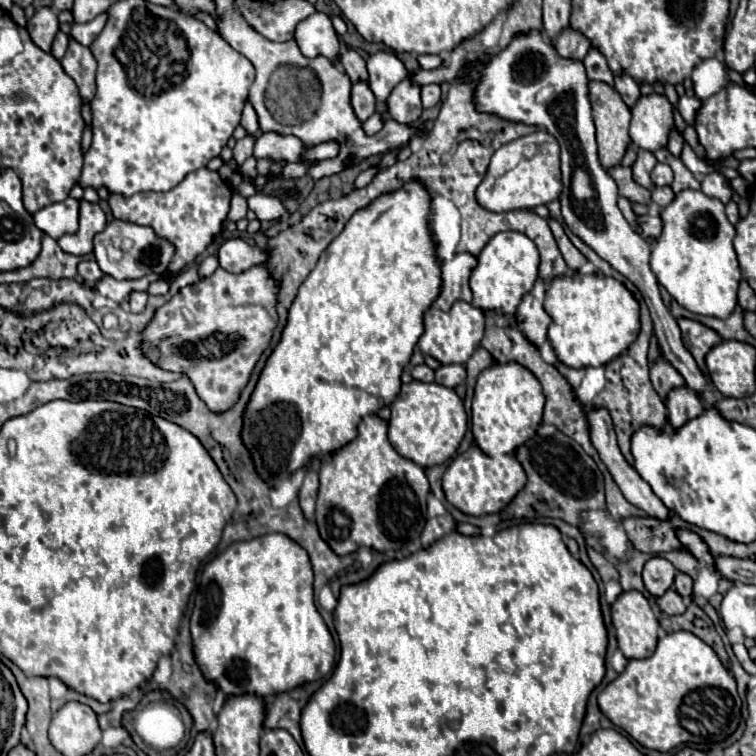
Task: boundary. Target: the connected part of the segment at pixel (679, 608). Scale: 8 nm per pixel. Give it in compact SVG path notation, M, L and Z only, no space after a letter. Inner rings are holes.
M669 588L663 596L659 596L657 602L659 602L659 606L661 606L661 612L665 612L665 614L669 614L669 616L673 616L673 614L683 614L683 612L685 612L685 600L683 600L673 588Z

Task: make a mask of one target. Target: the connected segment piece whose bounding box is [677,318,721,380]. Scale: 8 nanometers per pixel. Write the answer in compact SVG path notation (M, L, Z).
M679 318L677 320L679 328L681 328L681 338L683 338L683 344L685 348L691 352L691 356L695 358L697 366L701 368L701 372L705 374L705 378L709 380L709 372L707 372L707 366L705 366L705 354L721 342L721 336L707 328L705 324L701 322L695 322L695 320L689 320L689 318Z

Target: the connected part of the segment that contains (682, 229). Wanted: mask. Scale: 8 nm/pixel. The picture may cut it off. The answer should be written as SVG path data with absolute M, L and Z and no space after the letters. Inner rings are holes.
M683 190L681 194L677 194L673 204L667 206L661 212L661 218L663 218L663 224L665 224L663 234L661 234L661 238L655 240L653 250L651 250L651 268L657 276L657 280L667 288L667 292L683 308L687 308L695 314L715 316L715 318L731 316L731 312L737 306L737 290L739 290L739 282L741 282L741 268L739 268L737 254L735 254L735 248L733 248L733 238L735 238L737 232L735 232L735 226L729 224L723 204L719 200L705 196L701 190ZM697 218L705 218L707 222L711 222L711 234L713 236L705 236L701 232L695 232L695 220Z

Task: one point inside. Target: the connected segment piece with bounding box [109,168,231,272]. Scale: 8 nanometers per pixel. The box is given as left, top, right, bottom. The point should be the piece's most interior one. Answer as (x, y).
(192, 214)

